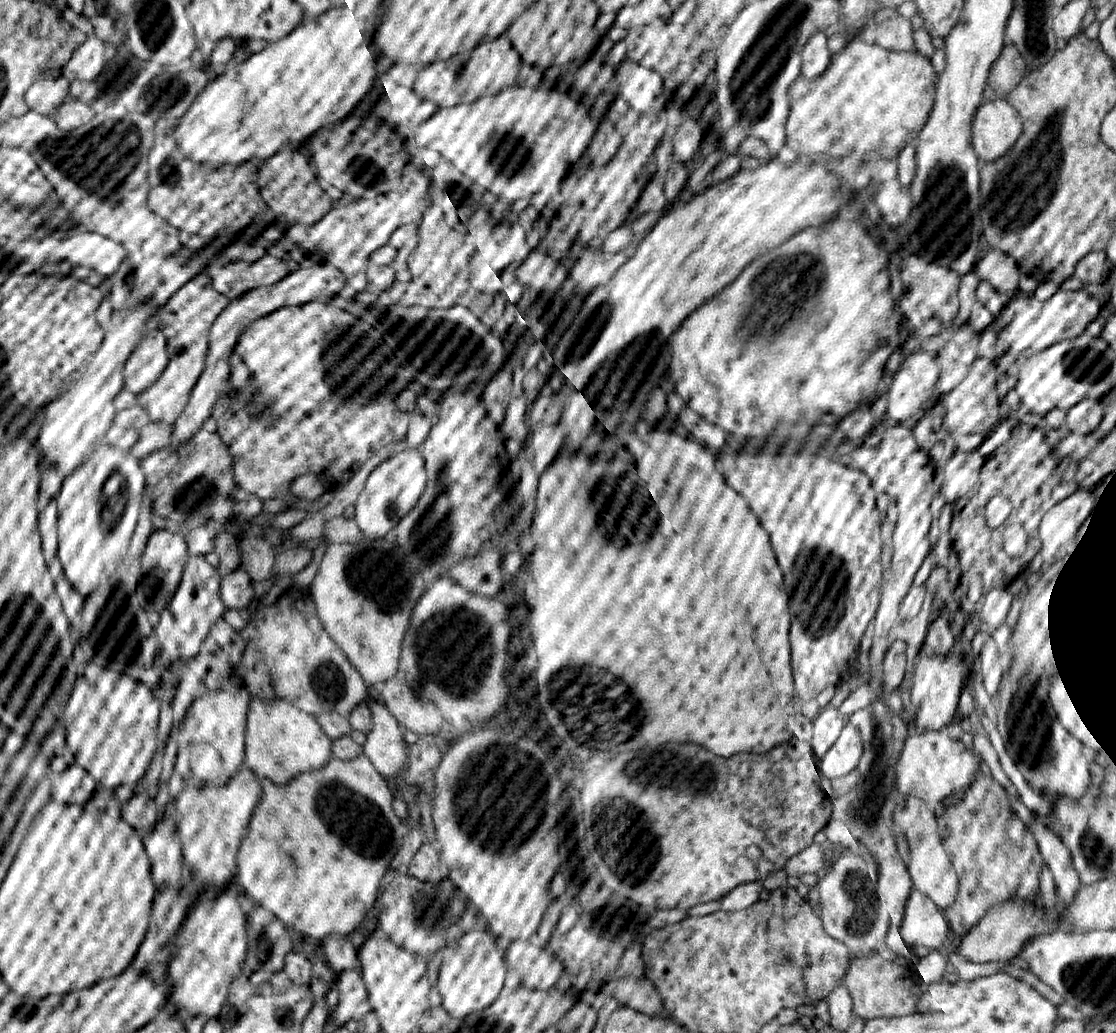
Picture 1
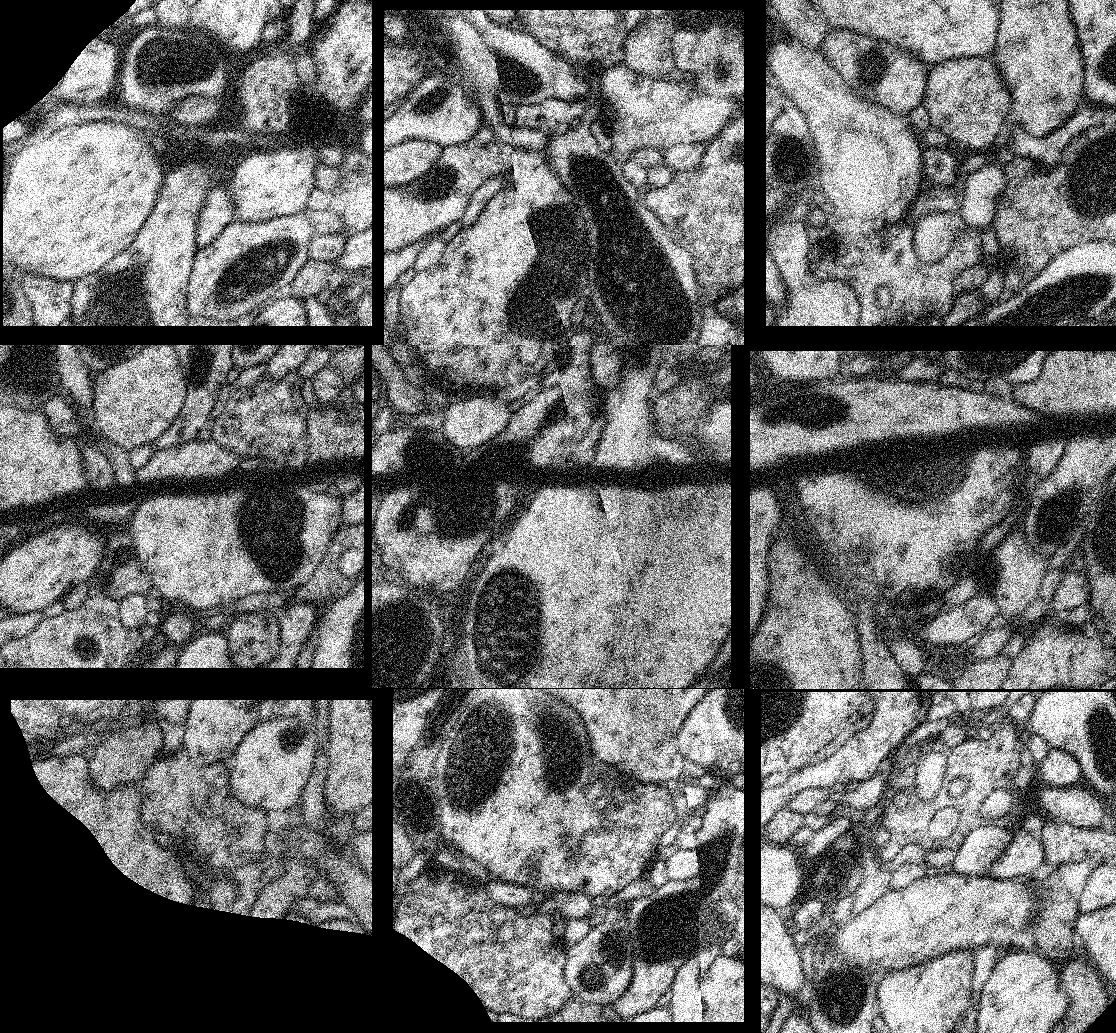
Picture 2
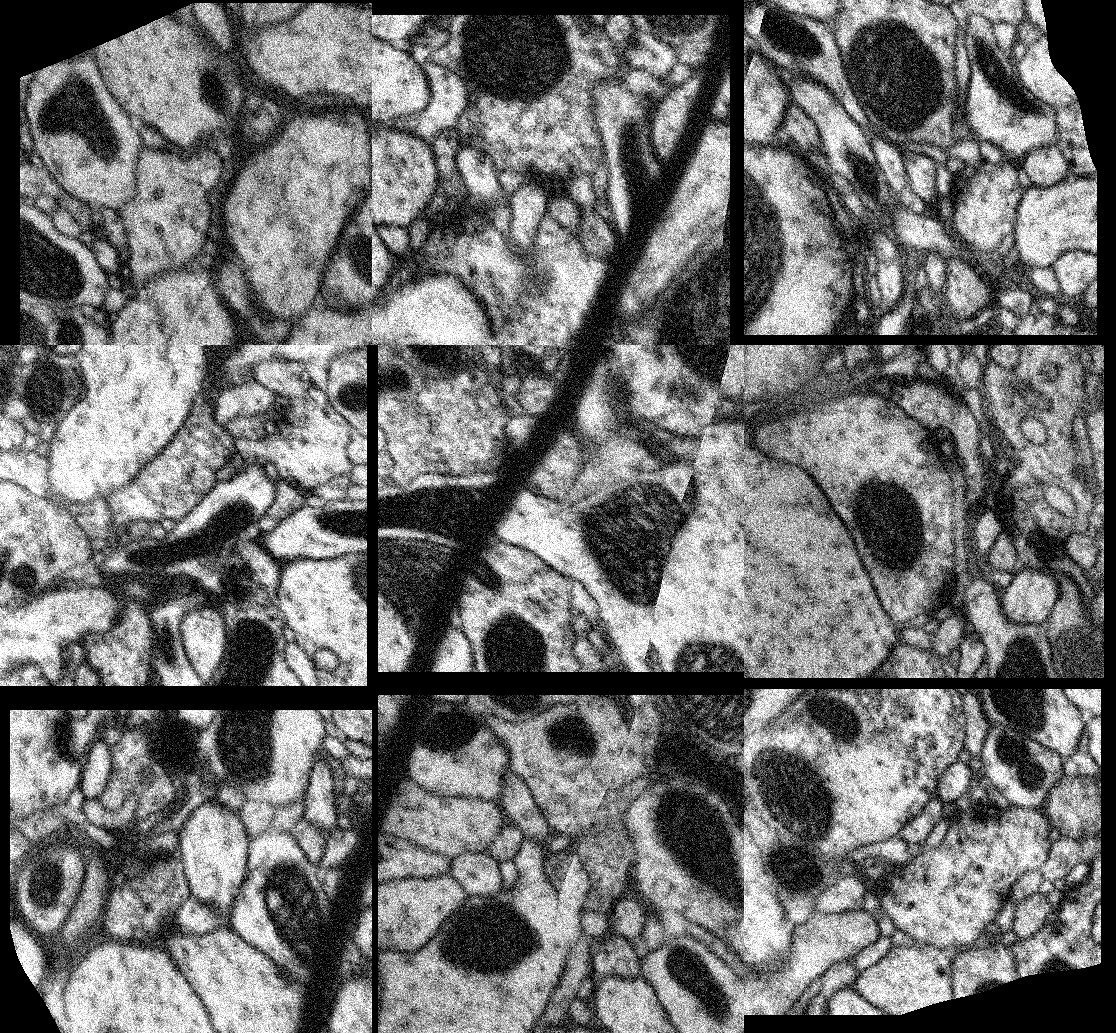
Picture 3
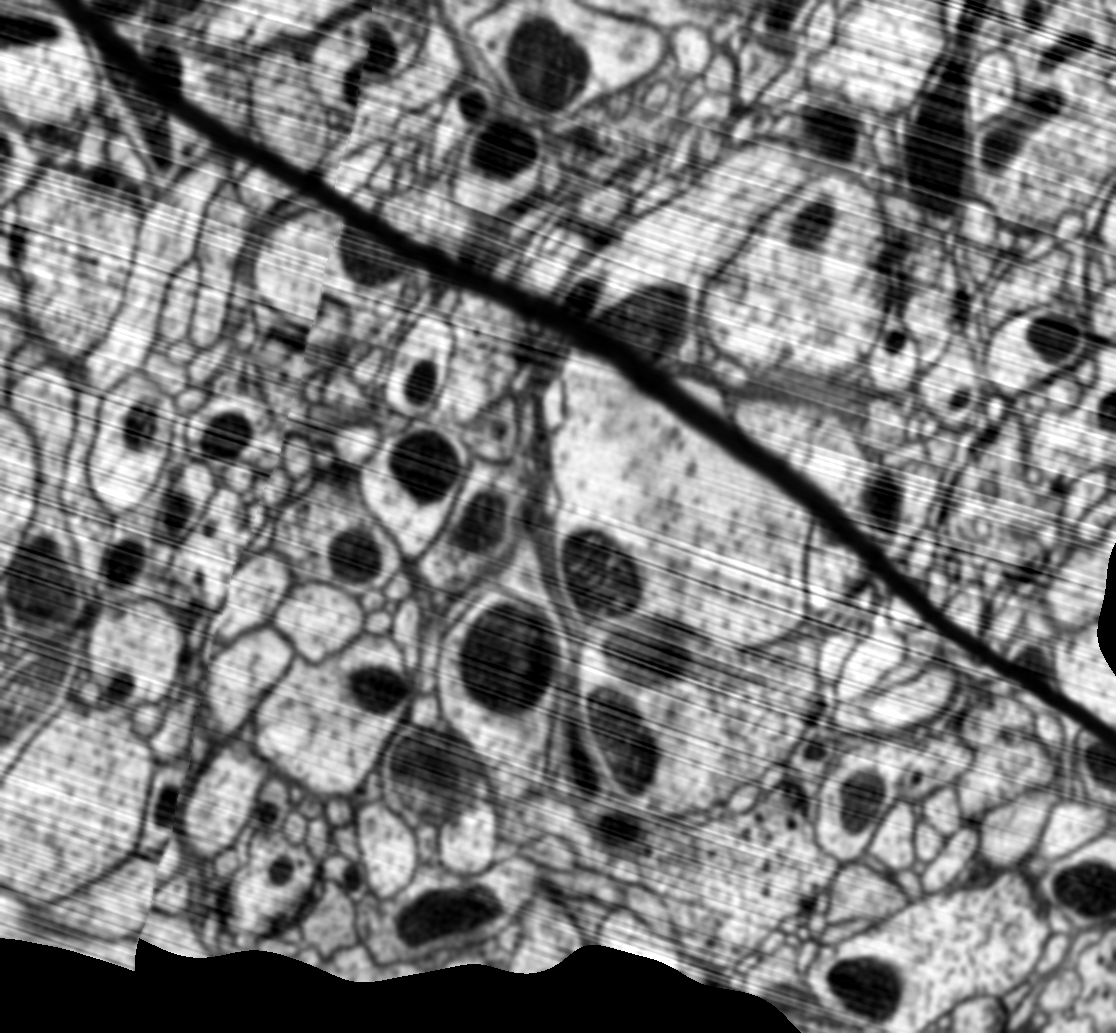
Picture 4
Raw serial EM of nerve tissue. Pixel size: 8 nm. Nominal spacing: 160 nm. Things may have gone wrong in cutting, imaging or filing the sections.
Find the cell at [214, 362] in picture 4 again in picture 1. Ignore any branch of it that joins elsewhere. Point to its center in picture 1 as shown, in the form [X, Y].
[154, 437]

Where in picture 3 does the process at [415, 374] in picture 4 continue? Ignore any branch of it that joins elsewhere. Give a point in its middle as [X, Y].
[448, 658]

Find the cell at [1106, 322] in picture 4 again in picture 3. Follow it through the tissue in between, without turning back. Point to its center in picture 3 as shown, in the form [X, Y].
[1047, 167]

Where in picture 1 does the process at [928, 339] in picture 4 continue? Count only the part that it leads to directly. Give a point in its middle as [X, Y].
[957, 344]

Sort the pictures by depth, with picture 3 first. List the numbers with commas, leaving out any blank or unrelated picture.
3, 2, 1, 4

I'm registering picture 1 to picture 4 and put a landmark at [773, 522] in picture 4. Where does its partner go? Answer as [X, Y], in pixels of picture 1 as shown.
[756, 624]

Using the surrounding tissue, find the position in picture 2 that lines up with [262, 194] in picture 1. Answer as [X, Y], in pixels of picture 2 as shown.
[620, 25]

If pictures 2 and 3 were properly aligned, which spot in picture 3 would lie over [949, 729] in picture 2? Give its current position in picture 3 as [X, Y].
[983, 360]

